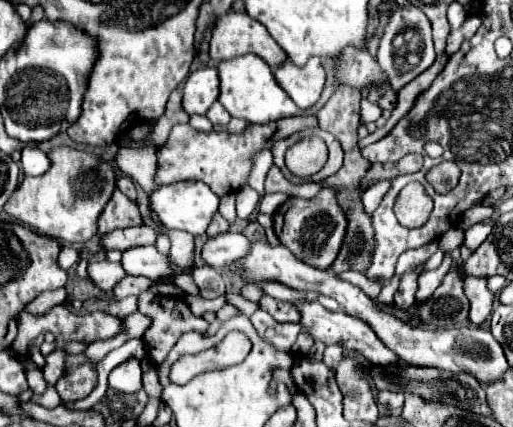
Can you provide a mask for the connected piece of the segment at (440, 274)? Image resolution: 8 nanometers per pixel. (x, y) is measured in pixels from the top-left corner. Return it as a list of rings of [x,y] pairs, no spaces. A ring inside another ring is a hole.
[[[448,251],[440,263],[440,267],[432,269],[432,271],[426,271],[422,273],[420,277],[420,287],[418,287],[418,297],[416,301],[424,301],[426,297],[430,297],[430,293],[434,293],[434,289],[442,283],[442,279],[446,277],[446,273],[450,271],[452,267],[452,253]]]

